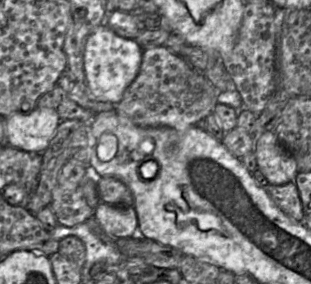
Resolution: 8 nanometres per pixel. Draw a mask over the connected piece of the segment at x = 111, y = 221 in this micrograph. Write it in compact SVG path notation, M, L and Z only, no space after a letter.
M100 202L93 217L100 226L118 238L144 238L138 231L138 217L133 206L114 206Z

